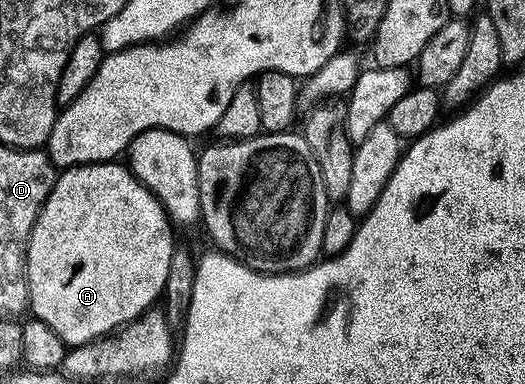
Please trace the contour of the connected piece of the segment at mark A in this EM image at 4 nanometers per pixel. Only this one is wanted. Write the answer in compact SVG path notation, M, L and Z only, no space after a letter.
M120 162L87 164L81 168L70 168L61 171L56 177L54 190L50 194L50 198L34 226L34 234L28 247L28 285L30 286L28 298L30 301L30 312L35 319L46 322L46 326L50 326L50 330L54 330L54 334L58 334L58 338L62 338L62 342L68 345L69 349L92 344L96 340L101 340L119 332L136 320L142 319L144 315L161 303L162 297L167 290L171 260L178 249L176 236L172 233L174 225L168 219L164 209L160 207L159 202L156 201L155 196L140 185L140 181L132 173L131 167L124 165L123 168L122 165L123 163Z

